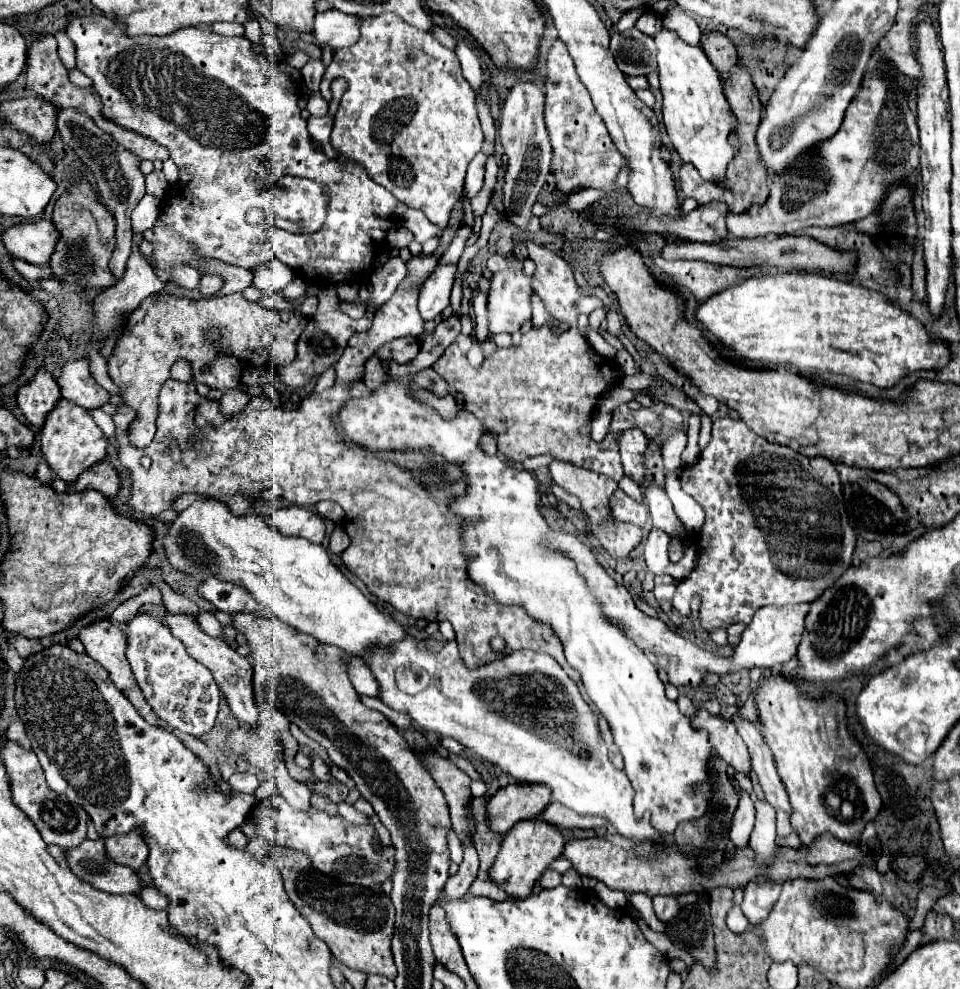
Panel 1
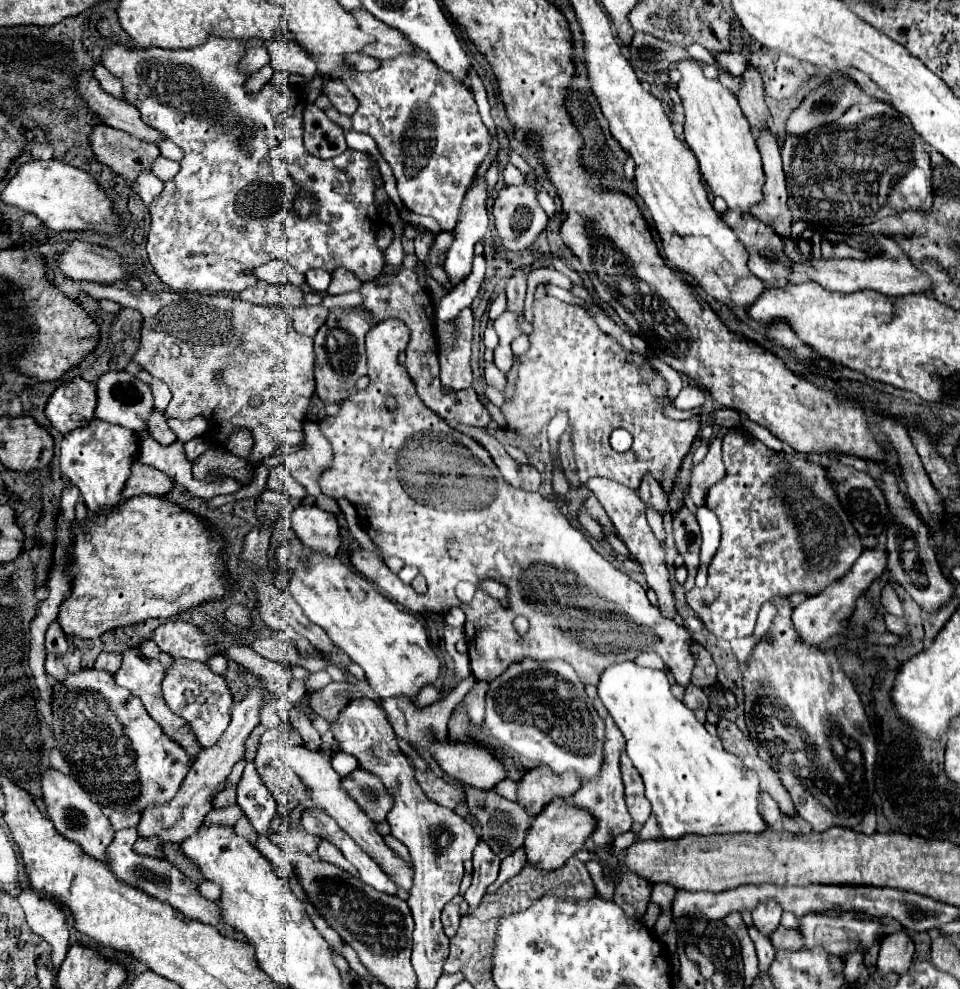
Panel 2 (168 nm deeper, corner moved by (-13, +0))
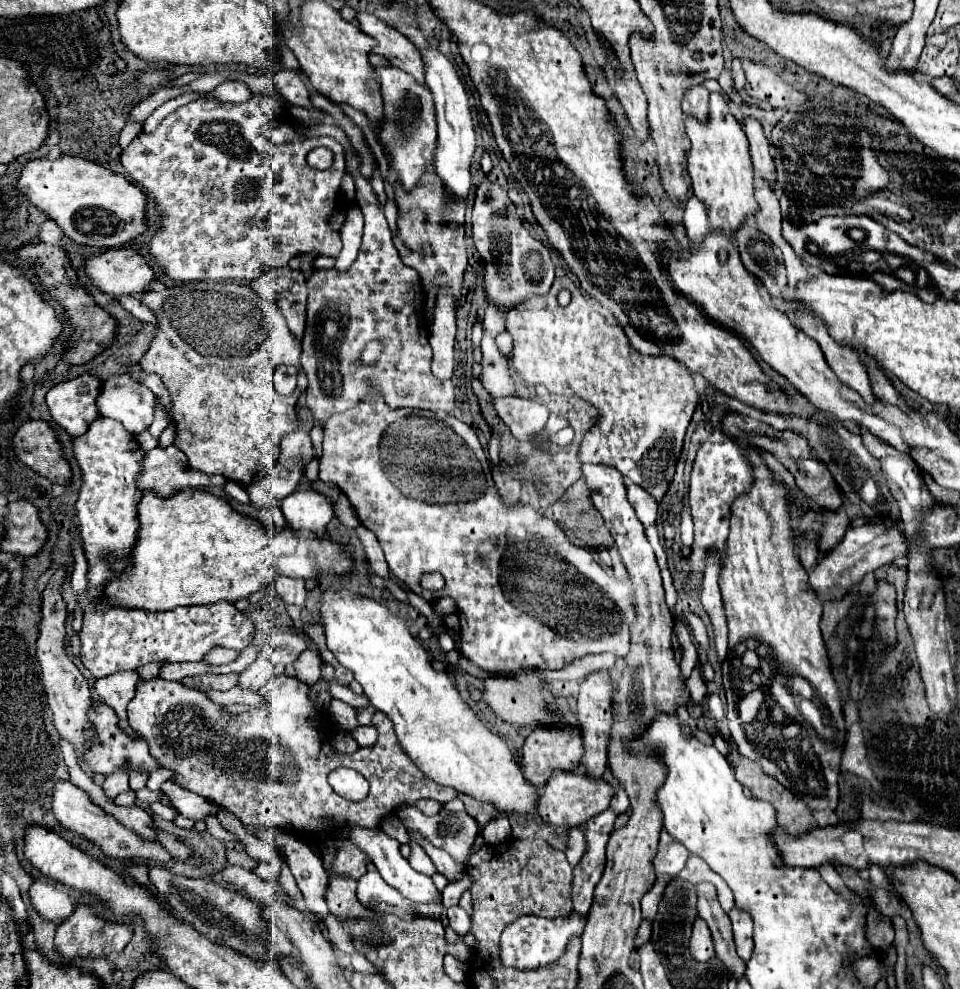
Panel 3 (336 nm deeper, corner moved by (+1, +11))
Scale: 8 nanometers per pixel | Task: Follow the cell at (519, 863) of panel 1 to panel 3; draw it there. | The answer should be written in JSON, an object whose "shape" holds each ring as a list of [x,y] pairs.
{"shape":[[[554,771],[540,795],[538,813],[546,825],[554,829],[570,829],[584,825],[588,819],[606,811],[612,795],[614,789],[604,779],[586,777],[586,773],[574,773],[574,771]]]}

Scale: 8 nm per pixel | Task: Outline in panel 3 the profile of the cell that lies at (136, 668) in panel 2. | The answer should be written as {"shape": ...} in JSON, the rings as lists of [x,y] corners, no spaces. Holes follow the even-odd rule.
{"shape":[[[278,675],[266,683],[264,691],[266,693],[262,705],[250,707],[246,713],[232,715],[224,711],[224,705],[214,703],[204,693],[188,689],[182,683],[164,681],[160,677],[152,681],[140,679],[136,697],[128,703],[128,721],[130,727],[144,741],[148,741],[150,755],[158,761],[158,765],[176,773],[172,777],[176,785],[228,809],[244,823],[248,833],[256,835],[256,831],[260,829],[288,831],[302,837],[318,851],[320,847],[332,845],[334,859],[326,869],[328,877],[336,875],[346,879],[360,879],[366,873],[366,865],[370,863],[370,857],[345,838],[344,832],[348,825],[378,829],[382,819],[396,815],[396,809],[400,809],[402,805],[414,805],[418,799],[434,799],[440,805],[446,805],[456,797],[454,789],[436,785],[410,761],[410,757],[398,747],[392,721],[382,711],[376,711],[372,717],[372,725],[378,731],[378,741],[370,747],[360,747],[354,755],[342,755],[332,747],[324,747],[320,751],[320,745],[330,745],[326,731],[334,729],[334,723],[330,721],[326,711],[320,711],[314,707],[314,703],[310,703],[310,687],[306,683],[298,681],[296,677]],[[378,745],[386,745],[386,753]],[[338,767],[350,767],[362,773],[370,784],[370,795],[359,802],[352,802],[334,793],[334,789],[328,785],[328,773]],[[320,819],[330,819],[330,829],[326,829]]]}

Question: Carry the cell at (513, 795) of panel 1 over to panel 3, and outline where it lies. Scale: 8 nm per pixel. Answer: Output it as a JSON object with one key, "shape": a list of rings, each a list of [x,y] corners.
{"shape":[[[574,725],[574,729],[562,729],[562,733],[558,733],[558,729],[534,729],[526,737],[526,743],[522,747],[524,775],[538,789],[542,789],[546,785],[546,781],[552,775],[554,765],[558,765],[558,761],[562,761],[562,765],[560,765],[562,769],[574,771],[578,767],[580,759],[582,759],[582,729],[578,725]]]}

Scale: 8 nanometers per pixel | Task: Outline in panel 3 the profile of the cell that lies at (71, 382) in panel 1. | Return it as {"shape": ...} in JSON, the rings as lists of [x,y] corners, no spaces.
{"shape":[[[112,375],[102,385],[98,411],[102,417],[120,421],[132,435],[140,435],[154,421],[156,397],[130,375]]]}

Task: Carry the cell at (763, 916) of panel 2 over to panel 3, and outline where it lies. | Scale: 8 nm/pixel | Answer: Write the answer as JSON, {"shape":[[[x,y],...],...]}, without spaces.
{"shape":[[[732,909],[730,911],[732,927],[734,927],[734,941],[736,941],[736,951],[742,959],[750,959],[752,955],[752,919],[748,913],[742,909]]]}

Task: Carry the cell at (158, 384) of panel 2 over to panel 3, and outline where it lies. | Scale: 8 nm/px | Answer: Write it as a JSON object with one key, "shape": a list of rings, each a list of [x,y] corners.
{"shape":[[[156,398],[156,411],[154,413],[154,421],[148,430],[155,439],[158,439],[168,424],[169,421],[166,417],[164,408],[162,407],[160,400]]]}

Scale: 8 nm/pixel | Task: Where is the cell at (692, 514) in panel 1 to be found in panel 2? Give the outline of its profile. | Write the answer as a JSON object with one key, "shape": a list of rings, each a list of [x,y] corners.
{"shape":[[[706,506],[696,508],[696,520],[698,520],[700,528],[702,528],[700,562],[710,564],[710,560],[714,558],[714,554],[716,554],[716,550],[720,546],[720,522],[718,522],[718,516]]]}

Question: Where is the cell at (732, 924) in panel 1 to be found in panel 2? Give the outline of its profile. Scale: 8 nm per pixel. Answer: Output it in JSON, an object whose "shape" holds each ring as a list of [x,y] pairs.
{"shape":[[[754,925],[748,927],[747,931],[756,948],[759,971],[766,972],[775,958],[774,947],[769,938],[760,933]]]}

